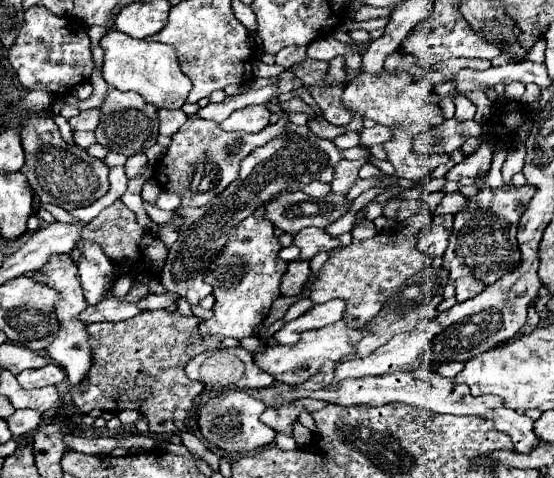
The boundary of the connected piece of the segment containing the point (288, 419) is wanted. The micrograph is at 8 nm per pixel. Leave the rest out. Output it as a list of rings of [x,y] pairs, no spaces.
[[[302,398],[296,402],[290,402],[286,406],[278,406],[278,408],[266,408],[266,412],[260,416],[260,420],[264,424],[268,424],[270,428],[274,428],[276,432],[282,432],[286,436],[292,436],[294,424],[298,422],[302,412],[316,412],[322,406],[326,406],[327,402],[323,400],[310,400],[310,398]]]

